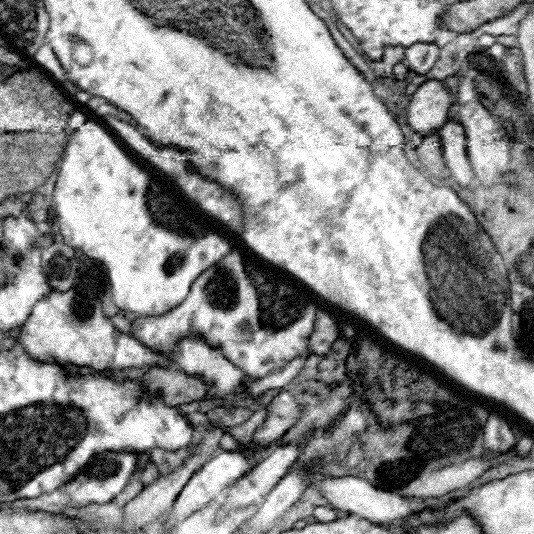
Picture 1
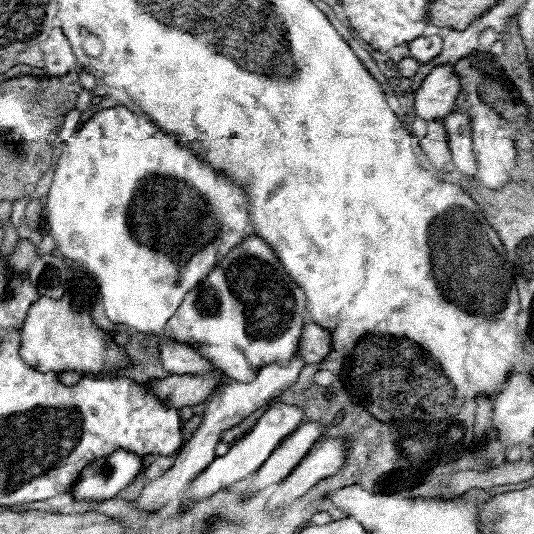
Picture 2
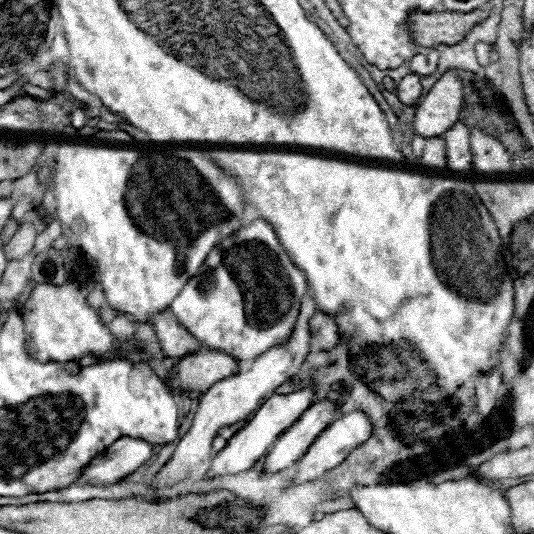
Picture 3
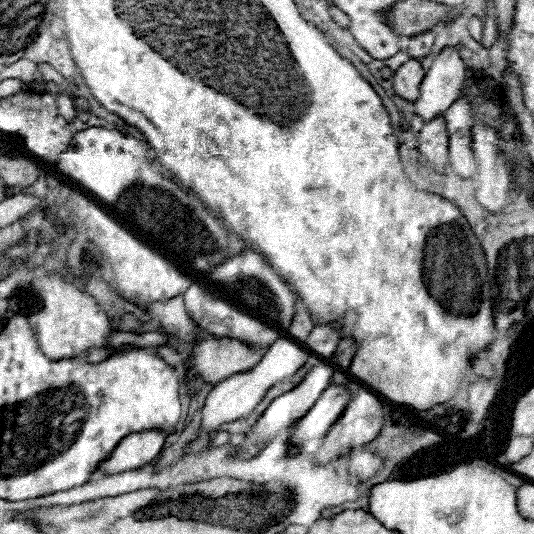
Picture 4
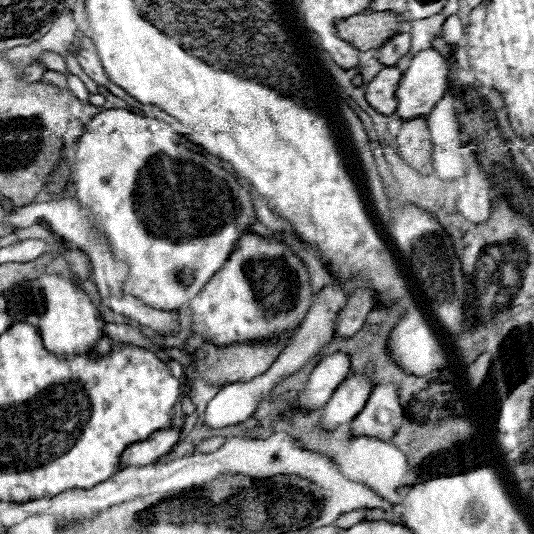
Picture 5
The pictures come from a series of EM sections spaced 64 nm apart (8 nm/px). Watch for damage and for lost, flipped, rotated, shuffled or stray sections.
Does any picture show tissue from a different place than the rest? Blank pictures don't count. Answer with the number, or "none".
none

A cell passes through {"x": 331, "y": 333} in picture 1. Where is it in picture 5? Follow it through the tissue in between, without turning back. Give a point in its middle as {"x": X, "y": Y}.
{"x": 352, "y": 318}

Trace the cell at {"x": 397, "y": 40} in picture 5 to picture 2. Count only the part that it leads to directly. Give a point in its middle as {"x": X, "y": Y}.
{"x": 426, "y": 49}

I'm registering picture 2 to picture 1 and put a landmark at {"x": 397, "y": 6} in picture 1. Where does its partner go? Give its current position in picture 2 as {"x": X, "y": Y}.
{"x": 401, "y": 1}

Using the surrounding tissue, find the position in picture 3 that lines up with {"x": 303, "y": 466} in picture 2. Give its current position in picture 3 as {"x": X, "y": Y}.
{"x": 303, "y": 459}

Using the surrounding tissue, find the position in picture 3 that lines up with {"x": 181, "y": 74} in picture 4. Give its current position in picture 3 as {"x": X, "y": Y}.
{"x": 188, "y": 77}

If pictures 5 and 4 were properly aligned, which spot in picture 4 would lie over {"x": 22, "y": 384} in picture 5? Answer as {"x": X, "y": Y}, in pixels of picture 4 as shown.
{"x": 18, "y": 381}

